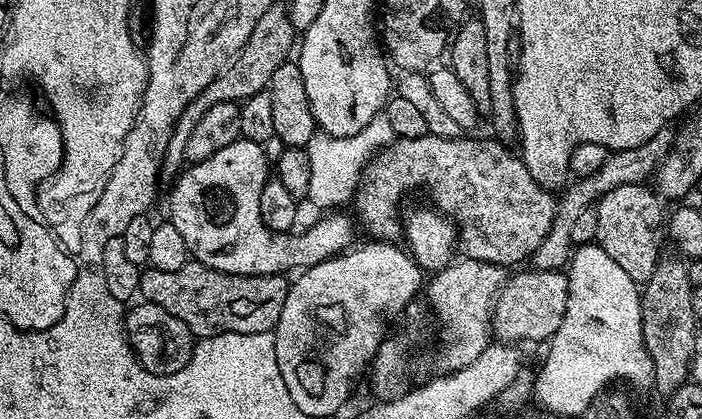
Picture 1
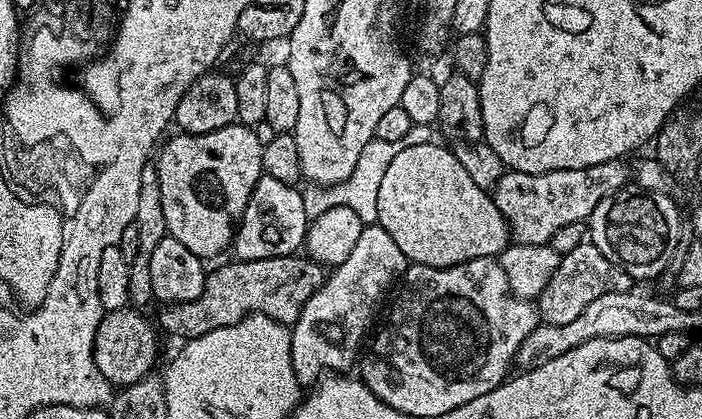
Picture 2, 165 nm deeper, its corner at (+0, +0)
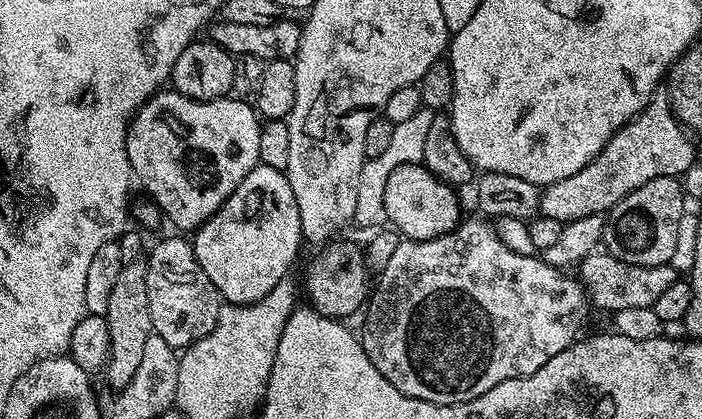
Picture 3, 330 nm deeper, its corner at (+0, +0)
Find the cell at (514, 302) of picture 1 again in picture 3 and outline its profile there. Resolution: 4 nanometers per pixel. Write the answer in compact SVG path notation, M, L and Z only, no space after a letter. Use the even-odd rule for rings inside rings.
M607 251L591 252L578 266L578 279L584 286L584 291L590 297L593 309L601 308L607 314L614 314L618 310L638 310L651 308L662 293L674 286L678 274L673 270L671 263L658 266L638 266L627 264L618 258L609 256Z

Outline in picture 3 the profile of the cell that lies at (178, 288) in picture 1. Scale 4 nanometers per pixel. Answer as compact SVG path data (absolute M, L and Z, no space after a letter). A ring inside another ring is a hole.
M333 239L323 245L320 252L308 264L308 273L302 280L302 288L308 291L307 303L313 308L317 308L322 316L333 318L348 318L356 311L359 313L365 307L370 296L370 280L368 284L368 274L370 267L368 257L363 247L356 245L352 240Z

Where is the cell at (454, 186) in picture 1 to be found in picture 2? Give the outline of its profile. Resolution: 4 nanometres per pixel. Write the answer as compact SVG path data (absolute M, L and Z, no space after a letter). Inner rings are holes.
M623 159L611 160L610 162L602 162L598 166L586 166L585 168L579 168L578 170L554 170L553 172L543 172L541 176L538 174L526 174L525 172L518 172L515 170L505 171L504 177L496 183L496 187L491 189L491 198L494 203L497 204L498 210L504 216L506 223L508 224L508 231L511 239L517 244L547 244L554 238L554 233L557 230L562 230L562 226L570 226L571 224L579 224L587 221L591 216L594 206L598 206L598 202L602 202L602 198L606 198L612 192L616 192L619 188L625 187L630 180L630 168L628 168Z

